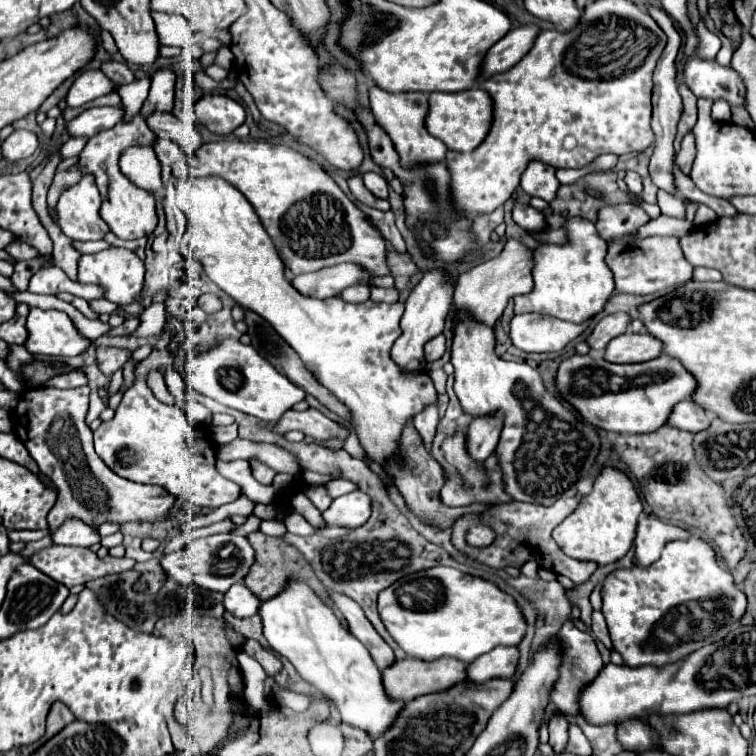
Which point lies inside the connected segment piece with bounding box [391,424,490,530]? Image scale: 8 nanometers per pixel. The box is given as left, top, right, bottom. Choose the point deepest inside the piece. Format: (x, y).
(420, 481)

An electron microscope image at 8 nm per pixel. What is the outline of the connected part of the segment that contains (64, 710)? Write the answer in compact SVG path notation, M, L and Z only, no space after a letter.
M55 702L47 714L47 730L45 730L43 738L49 740L53 734L57 734L63 726L67 726L73 720L75 720L75 716L69 712L69 708L61 702Z

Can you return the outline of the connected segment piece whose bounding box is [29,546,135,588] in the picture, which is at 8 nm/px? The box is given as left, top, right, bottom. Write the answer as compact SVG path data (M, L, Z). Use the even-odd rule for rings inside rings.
M51 546L51 548L43 548L41 552L33 554L29 558L29 562L35 568L39 568L43 574L47 574L53 580L65 584L67 588L71 588L75 584L85 584L89 580L95 580L95 578L101 578L101 576L107 576L107 574L119 574L119 572L131 570L135 566L135 560L131 560L131 558L125 558L125 556L123 558L113 558L113 556L99 558L89 548L79 548L79 546Z

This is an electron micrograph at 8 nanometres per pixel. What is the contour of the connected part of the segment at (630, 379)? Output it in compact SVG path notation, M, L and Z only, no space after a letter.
M575 354L559 364L555 376L555 388L559 390L559 398L563 402L575 408L583 416L583 420L587 420L595 428L617 432L617 434L643 434L661 428L667 422L671 408L681 400L689 400L695 386L697 386L695 378L679 362L667 356L641 362L641 364L611 364L603 358L593 358L591 354L585 356Z

